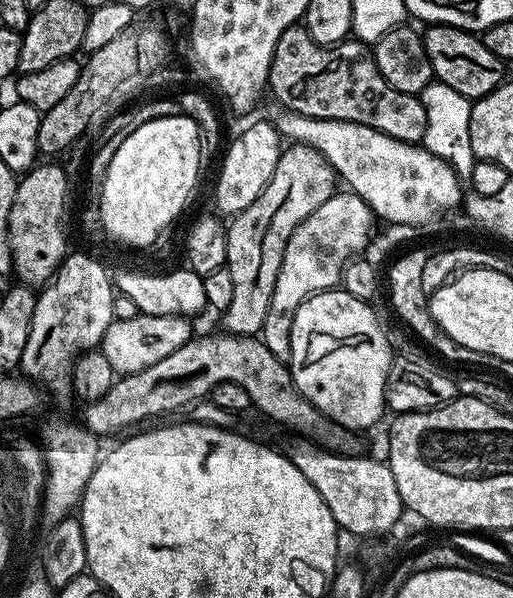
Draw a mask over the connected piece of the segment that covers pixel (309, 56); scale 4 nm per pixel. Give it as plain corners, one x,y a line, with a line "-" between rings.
296,25
285,33
281,33
281,41
277,41
277,49
271,62
269,91
283,102
288,111
296,111
298,115
308,115
314,119
341,119
348,123
369,125
373,129
384,131
402,143
422,144
426,129
426,113
422,101
413,95
402,95
392,89
381,77
375,64
372,48
358,41
344,41
333,47
322,47
309,37
307,28

